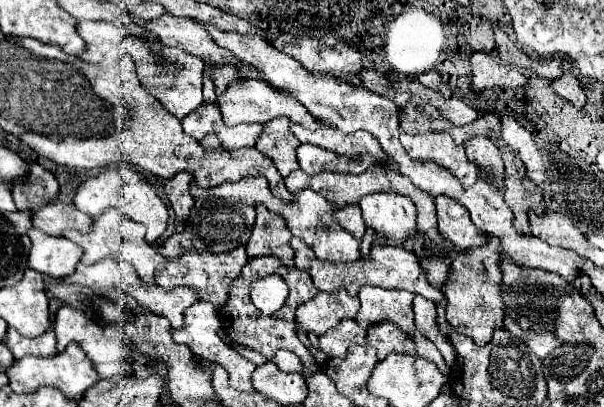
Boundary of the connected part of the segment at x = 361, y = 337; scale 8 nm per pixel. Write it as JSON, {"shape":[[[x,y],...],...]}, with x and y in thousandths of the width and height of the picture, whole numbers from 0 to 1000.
{"shape":[[[566,784],[560,803],[540,813],[540,823],[530,823],[526,838],[533,867],[543,877],[570,877],[583,843],[609,848],[609,803],[596,799],[589,784]]]}

